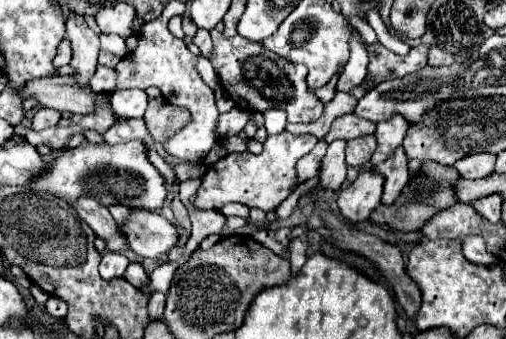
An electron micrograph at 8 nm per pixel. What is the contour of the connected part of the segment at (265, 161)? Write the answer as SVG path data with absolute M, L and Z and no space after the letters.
M281 132L277 136L269 136L263 152L257 156L251 152L227 154L207 170L193 204L201 210L221 210L229 202L241 202L249 208L261 208L265 212L275 210L293 192L293 186L297 186L297 160L309 154L315 144L317 138L311 134L295 136Z

